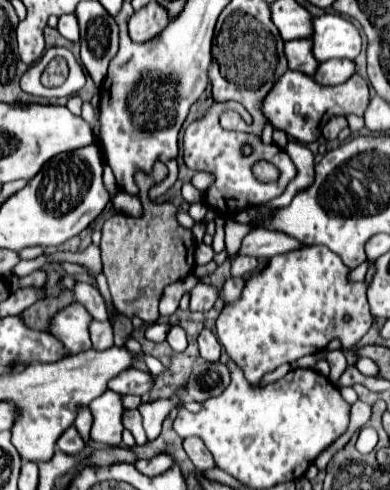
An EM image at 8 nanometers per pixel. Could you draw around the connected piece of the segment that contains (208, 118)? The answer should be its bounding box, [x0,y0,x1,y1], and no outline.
[183,101,297,217]

